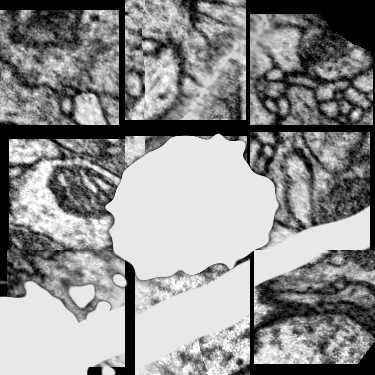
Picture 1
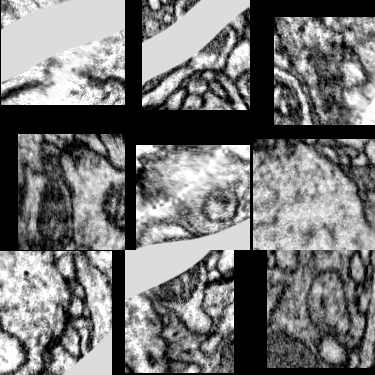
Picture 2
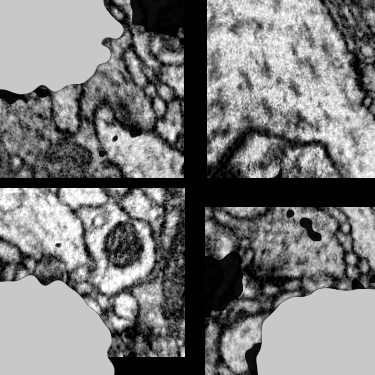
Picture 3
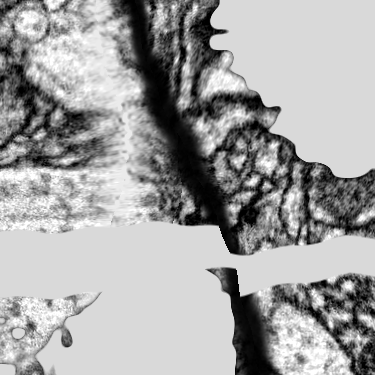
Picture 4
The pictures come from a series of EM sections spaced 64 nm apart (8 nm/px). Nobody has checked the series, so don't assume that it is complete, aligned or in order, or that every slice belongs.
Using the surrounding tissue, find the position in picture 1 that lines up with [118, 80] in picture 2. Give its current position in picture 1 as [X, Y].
[266, 325]

